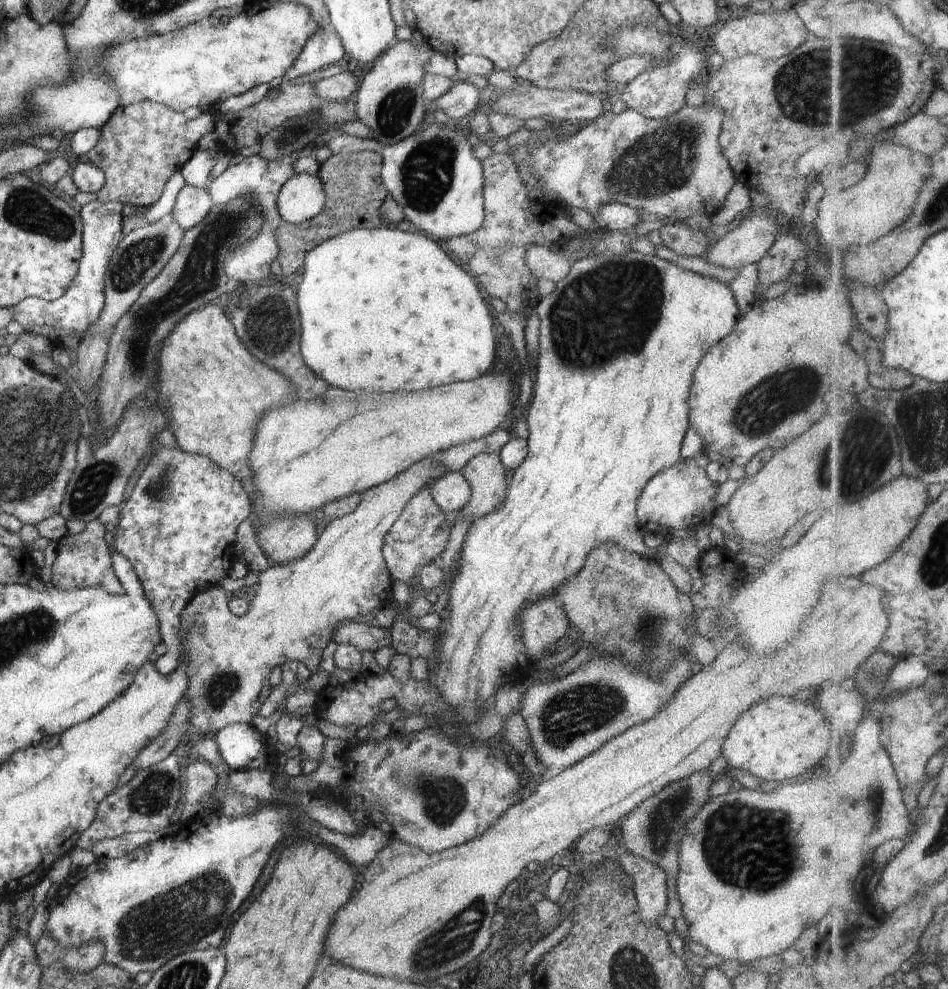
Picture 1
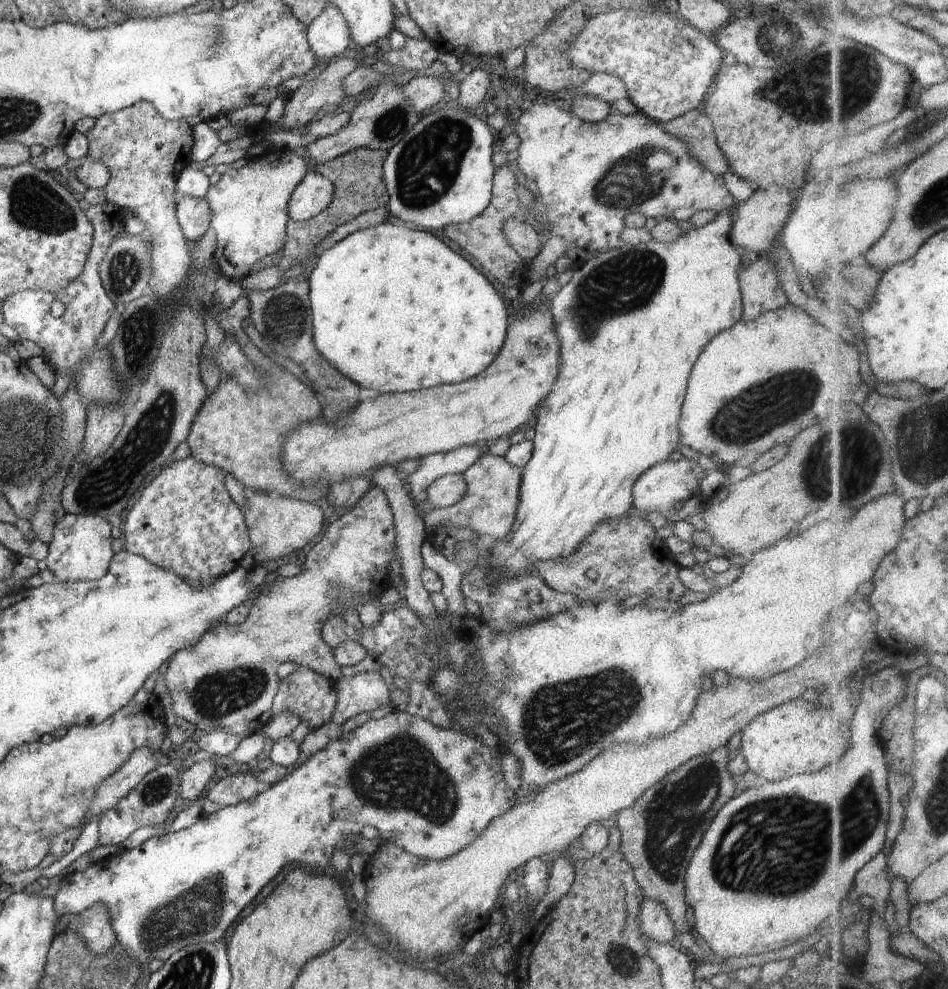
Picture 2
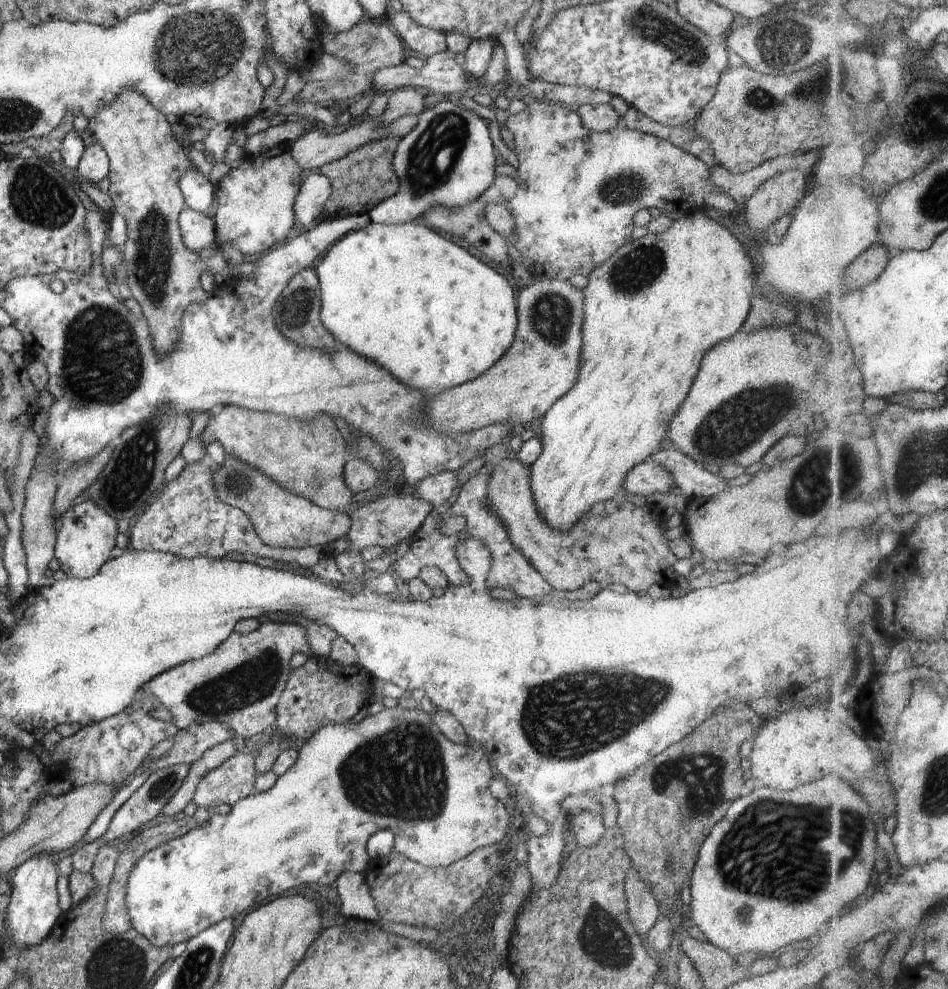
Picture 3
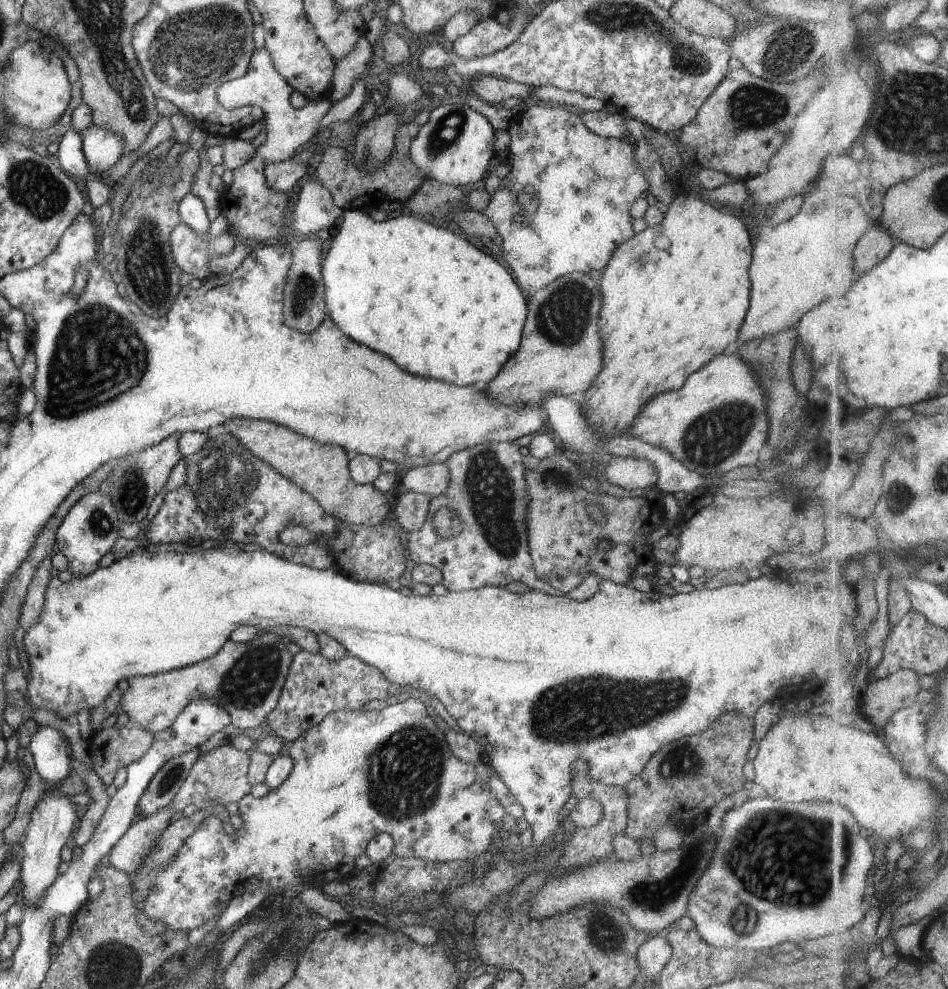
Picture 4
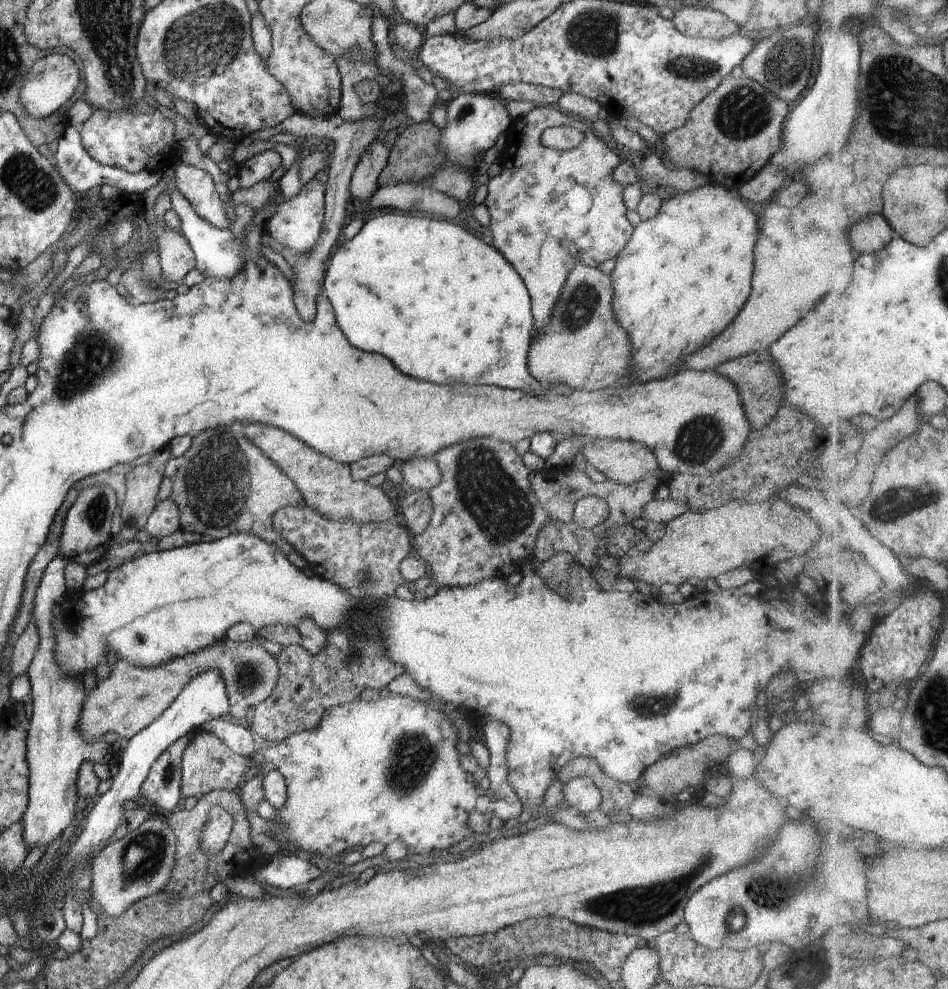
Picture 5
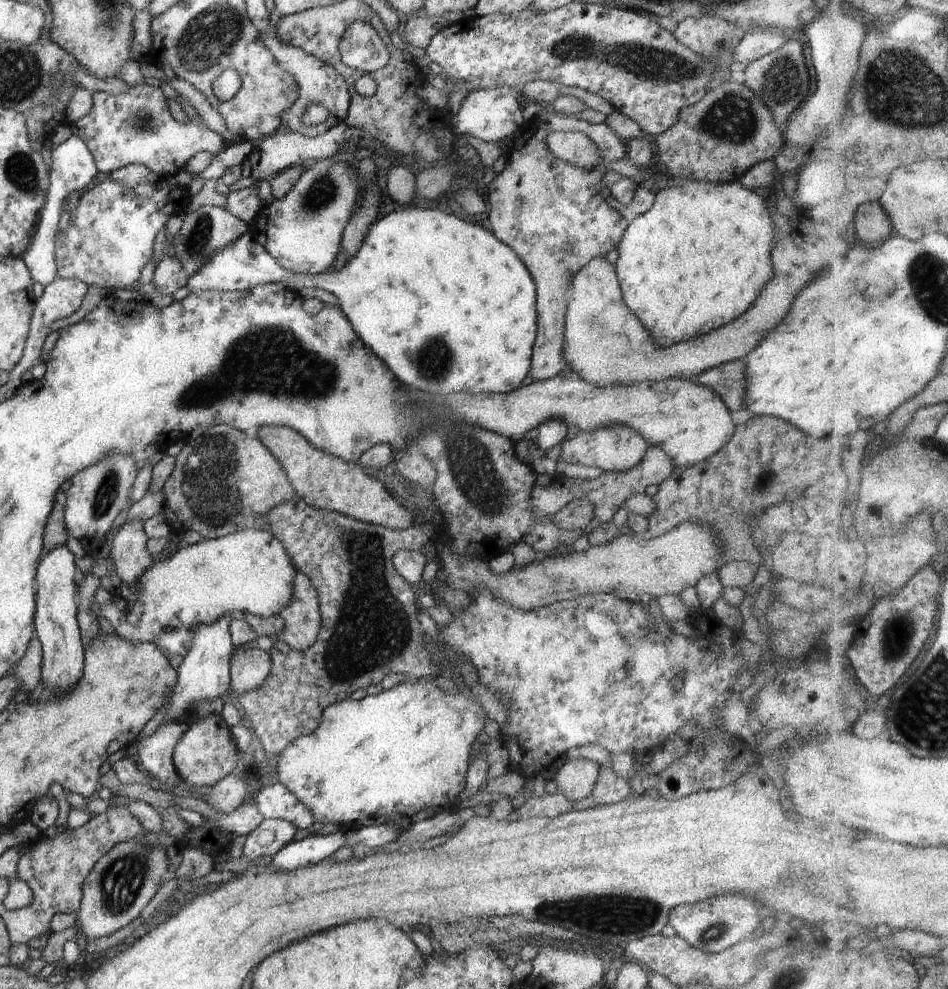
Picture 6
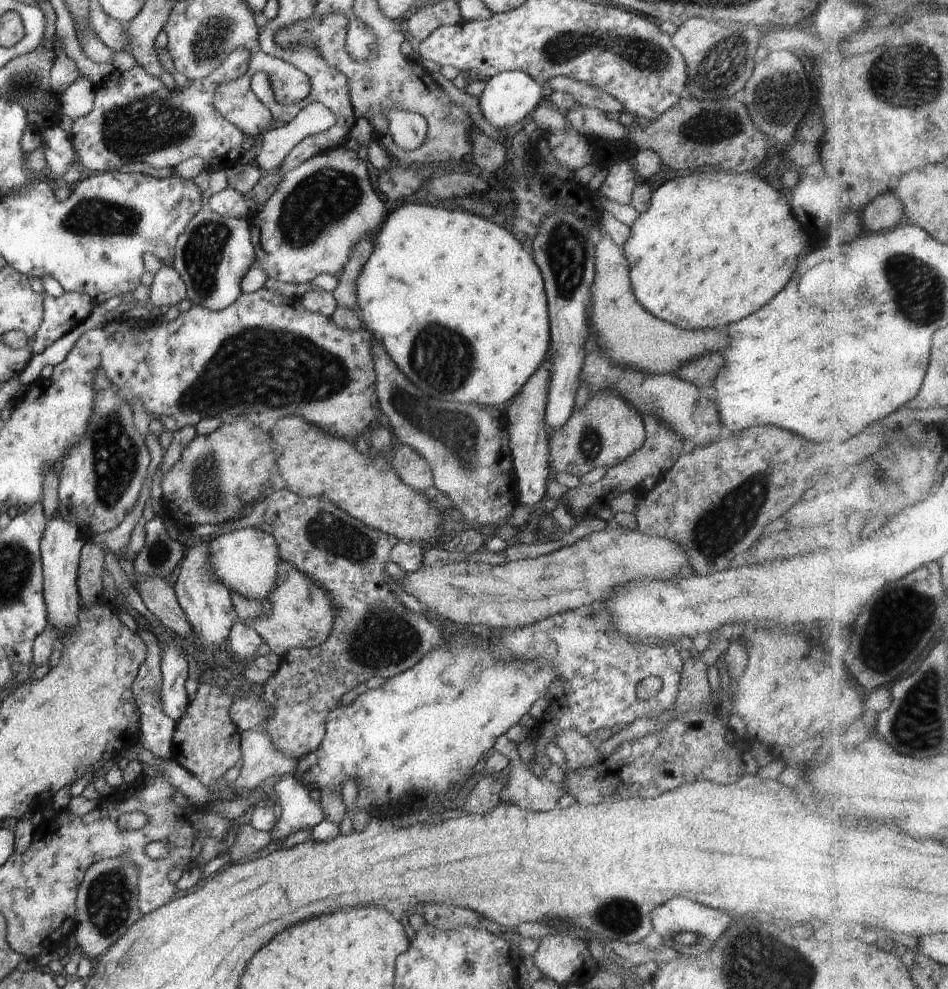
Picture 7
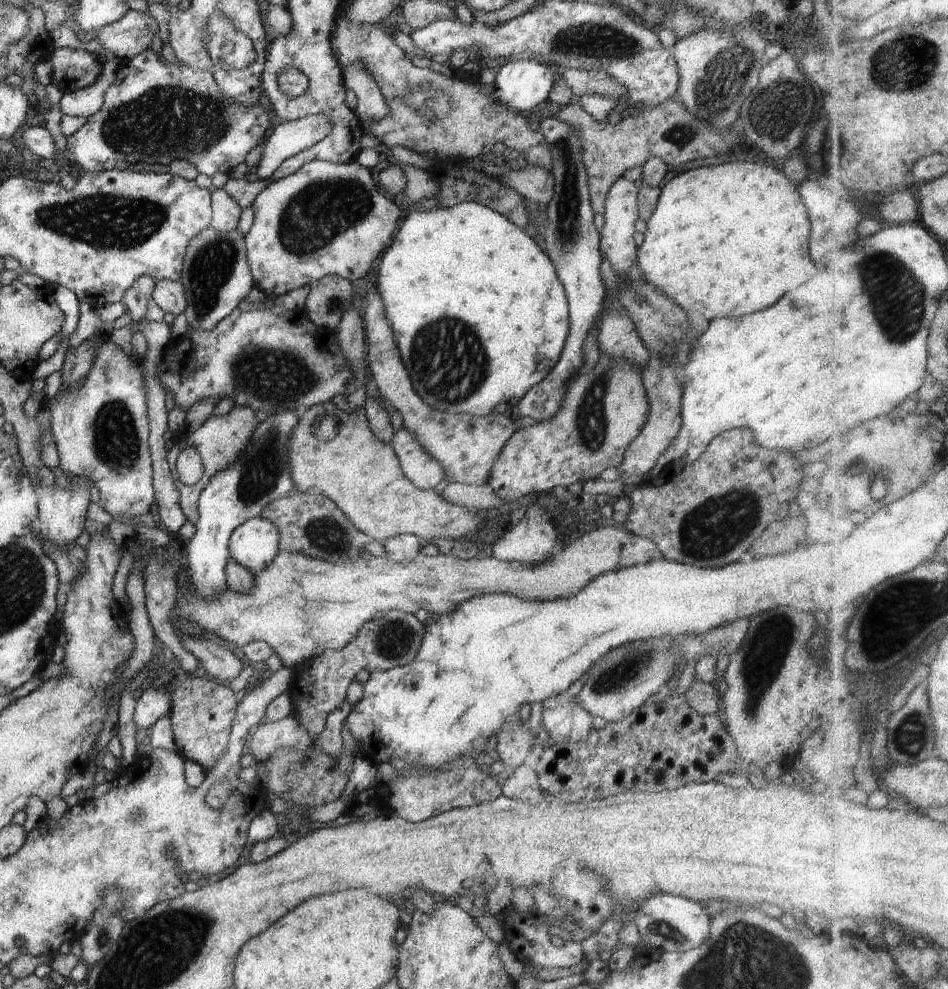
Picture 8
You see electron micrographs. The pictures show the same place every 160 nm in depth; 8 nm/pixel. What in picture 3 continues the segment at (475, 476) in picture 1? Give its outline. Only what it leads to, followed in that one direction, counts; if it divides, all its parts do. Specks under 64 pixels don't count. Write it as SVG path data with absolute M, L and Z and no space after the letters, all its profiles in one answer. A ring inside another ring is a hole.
M506 458L496 464L490 473L487 506L501 520L510 542L556 590L577 591L588 581L596 581L602 589L612 583L620 583L635 593L646 592L652 584L661 584L670 589L677 586L678 574L673 569L677 556L671 551L669 540L664 536L666 528L662 527L660 516L654 514L649 505L635 506L622 496L604 501L584 513L568 533L561 533L539 518L531 489L529 467L524 466L518 459Z

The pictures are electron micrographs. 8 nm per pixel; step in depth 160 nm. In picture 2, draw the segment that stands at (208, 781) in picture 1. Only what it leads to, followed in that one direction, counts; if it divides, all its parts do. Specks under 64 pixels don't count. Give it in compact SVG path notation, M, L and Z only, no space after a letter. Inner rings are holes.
M207 760L194 763L185 769L179 792L182 793L181 797L186 801L187 805L199 802L204 788L212 780L212 776L214 776L214 772L217 771L219 765L213 760Z

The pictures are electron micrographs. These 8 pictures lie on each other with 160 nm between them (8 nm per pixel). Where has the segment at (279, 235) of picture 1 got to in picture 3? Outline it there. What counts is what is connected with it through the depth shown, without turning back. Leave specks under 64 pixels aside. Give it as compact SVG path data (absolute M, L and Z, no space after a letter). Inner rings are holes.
M391 138L364 145L349 152L344 158L320 167L320 174L331 182L332 199L325 202L322 221L363 215L377 207L383 200L396 194L399 180L391 162L400 139Z

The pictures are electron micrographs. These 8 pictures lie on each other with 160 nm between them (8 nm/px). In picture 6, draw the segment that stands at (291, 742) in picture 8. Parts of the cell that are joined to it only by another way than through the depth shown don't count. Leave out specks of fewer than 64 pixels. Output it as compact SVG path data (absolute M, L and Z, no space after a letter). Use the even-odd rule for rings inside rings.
M230 774L212 786L207 797L204 801L216 812L230 814L247 799L247 786L242 779Z

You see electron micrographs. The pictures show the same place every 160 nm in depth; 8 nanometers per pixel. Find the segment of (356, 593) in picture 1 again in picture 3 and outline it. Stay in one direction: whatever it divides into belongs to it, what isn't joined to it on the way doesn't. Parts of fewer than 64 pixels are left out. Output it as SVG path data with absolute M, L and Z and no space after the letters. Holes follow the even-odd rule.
M384 494L370 499L370 502L362 504L357 510L348 512L351 518L351 525L347 532L348 548L337 556L328 553L336 564L340 564L340 570L346 568L346 580L358 580L364 572L364 562L361 550L367 546L383 546L394 550L404 538L409 540L413 534L422 526L433 506L421 497L414 498L408 494ZM344 564L344 568L342 568ZM265 619L255 631L248 634L240 634L233 630L228 638L214 649L214 652L196 660L177 664L149 680L145 688L150 696L162 702L174 716L172 722L179 729L187 729L194 723L218 722L228 726L238 739L249 739L254 734L264 732L266 728L274 727L277 704L291 673L290 659L298 652L308 657L315 656L308 644L305 628L297 623L281 623Z

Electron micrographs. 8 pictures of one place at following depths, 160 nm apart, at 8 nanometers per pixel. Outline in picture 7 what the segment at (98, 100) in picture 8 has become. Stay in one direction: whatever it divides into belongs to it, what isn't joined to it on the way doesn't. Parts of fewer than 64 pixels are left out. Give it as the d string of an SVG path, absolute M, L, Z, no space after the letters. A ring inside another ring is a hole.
M81 76L64 93L58 95L60 114L66 114L74 120L86 116L94 108L96 88L90 79Z

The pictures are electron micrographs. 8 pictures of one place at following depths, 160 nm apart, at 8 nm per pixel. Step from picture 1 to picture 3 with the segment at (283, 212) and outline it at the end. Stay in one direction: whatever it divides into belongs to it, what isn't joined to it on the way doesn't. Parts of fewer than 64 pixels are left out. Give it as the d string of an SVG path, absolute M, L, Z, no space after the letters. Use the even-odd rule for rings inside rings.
M317 172L301 183L293 211L303 230L313 229L322 220L325 202L332 199L331 193L331 182Z

